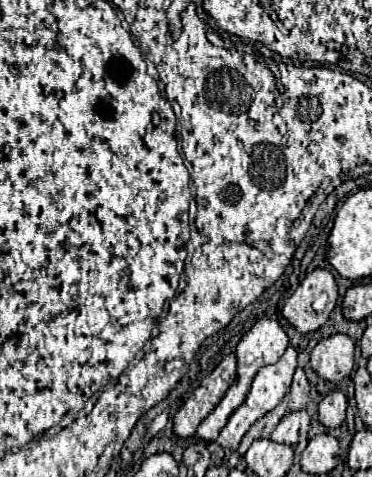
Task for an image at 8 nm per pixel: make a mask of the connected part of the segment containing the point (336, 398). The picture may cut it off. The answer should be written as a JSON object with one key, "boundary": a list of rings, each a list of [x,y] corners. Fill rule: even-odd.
{"boundary":[[[341,391],[329,393],[319,403],[319,423],[327,429],[335,429],[345,421],[345,409],[347,409],[347,397]]]}

